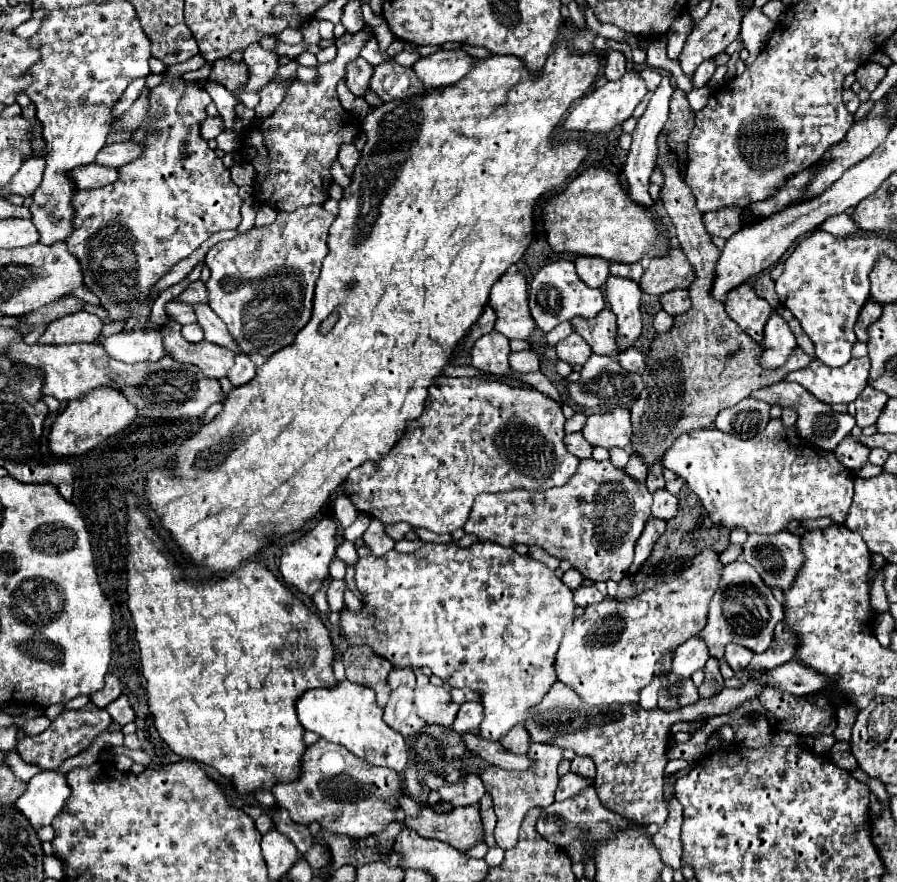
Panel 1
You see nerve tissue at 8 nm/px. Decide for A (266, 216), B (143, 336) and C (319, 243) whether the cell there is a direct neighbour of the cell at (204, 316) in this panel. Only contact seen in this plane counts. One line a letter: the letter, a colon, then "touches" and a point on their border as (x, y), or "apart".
A: apart
B: apart
C: touches (225, 327)

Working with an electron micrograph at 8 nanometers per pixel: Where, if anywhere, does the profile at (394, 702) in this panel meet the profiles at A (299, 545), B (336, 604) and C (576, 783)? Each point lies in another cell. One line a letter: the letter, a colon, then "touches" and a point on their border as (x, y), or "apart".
A: apart
B: apart
C: apart

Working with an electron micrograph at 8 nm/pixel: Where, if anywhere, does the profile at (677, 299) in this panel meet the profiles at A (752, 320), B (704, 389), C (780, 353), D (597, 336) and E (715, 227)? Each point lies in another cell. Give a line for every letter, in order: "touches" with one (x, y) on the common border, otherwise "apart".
A: apart
B: touches (689, 308)
C: apart
D: apart
E: apart

